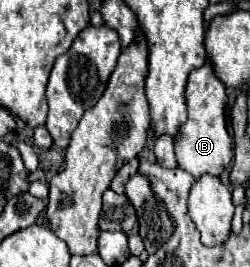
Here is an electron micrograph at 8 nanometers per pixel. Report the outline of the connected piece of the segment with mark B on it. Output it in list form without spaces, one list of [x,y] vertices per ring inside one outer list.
[[[209,62],[203,68],[197,68],[189,74],[189,82],[185,88],[187,102],[187,122],[181,124],[177,140],[175,140],[175,158],[177,166],[189,172],[195,180],[203,174],[221,176],[223,170],[233,160],[233,144],[225,126],[225,84],[217,80]]]

